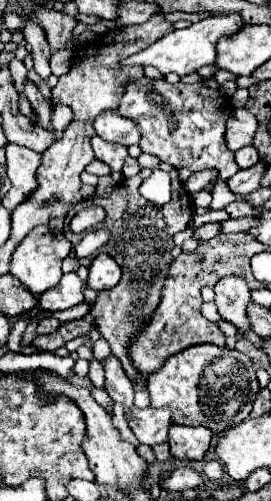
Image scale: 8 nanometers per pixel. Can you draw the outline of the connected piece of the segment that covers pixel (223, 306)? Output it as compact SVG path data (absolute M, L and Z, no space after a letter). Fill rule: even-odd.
M226 277L218 281L214 291L218 313L236 327L238 335L246 337L248 333L252 333L252 323L246 315L246 307L250 303L250 289L246 281L242 281L240 277Z

